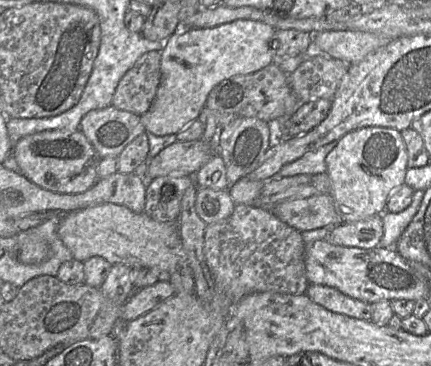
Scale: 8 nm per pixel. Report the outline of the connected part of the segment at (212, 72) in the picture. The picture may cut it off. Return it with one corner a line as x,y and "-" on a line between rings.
238,19
213,28
184,28
164,42
161,52
161,82
150,109
141,115
145,133
157,136
177,134
187,128
205,107
211,90
221,81
236,75
254,73
275,61
269,41
276,30
260,21

